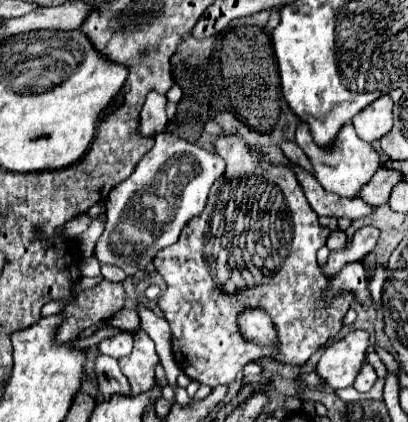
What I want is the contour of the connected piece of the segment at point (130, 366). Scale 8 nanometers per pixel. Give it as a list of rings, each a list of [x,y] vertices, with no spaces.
[[[137,330],[133,334],[135,346],[127,358],[119,360],[121,372],[127,376],[131,390],[135,394],[149,392],[155,386],[155,366],[159,364],[159,356],[155,352],[155,342],[147,332]]]

